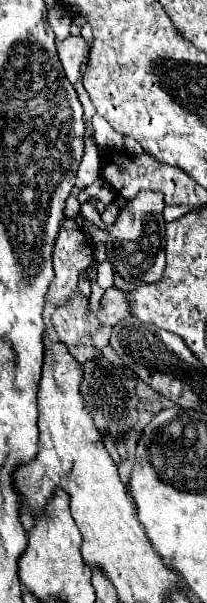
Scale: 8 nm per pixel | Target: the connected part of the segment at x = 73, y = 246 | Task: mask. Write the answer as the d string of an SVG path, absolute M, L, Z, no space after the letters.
M61 227L55 249L53 249L53 267L55 279L49 285L45 297L45 309L67 305L69 297L77 291L79 273L93 263L93 243L87 243L85 233L79 229Z

